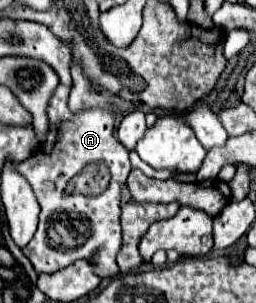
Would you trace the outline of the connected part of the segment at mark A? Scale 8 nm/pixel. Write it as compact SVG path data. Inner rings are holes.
M59 83L55 89L51 101L49 101L49 135L47 141L41 143L39 151L33 153L33 157L21 161L17 165L17 171L23 173L23 177L33 187L33 193L39 201L41 215L39 215L39 229L33 235L33 239L27 243L23 253L33 263L37 273L55 273L67 265L71 265L77 259L87 259L95 249L101 249L95 271L103 279L111 279L119 275L117 267L117 253L121 251L121 193L127 181L127 175L131 171L129 153L125 153L125 147L117 141L113 129L115 129L115 115L105 109L87 109L77 115L73 115L67 107L71 87L65 87ZM87 165L107 165L111 173L111 181L103 195L99 197L83 197L73 195L65 197L65 185L71 177L79 175Z

